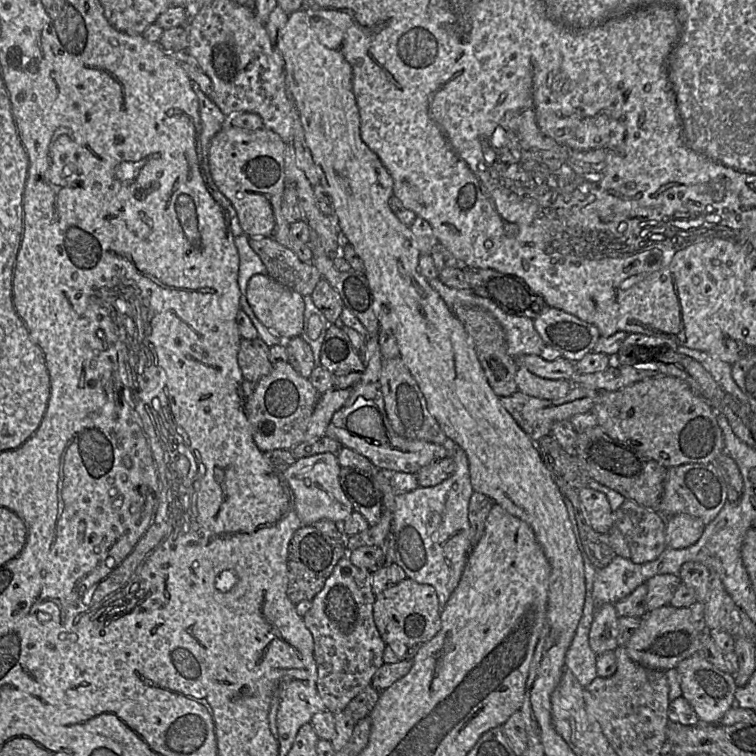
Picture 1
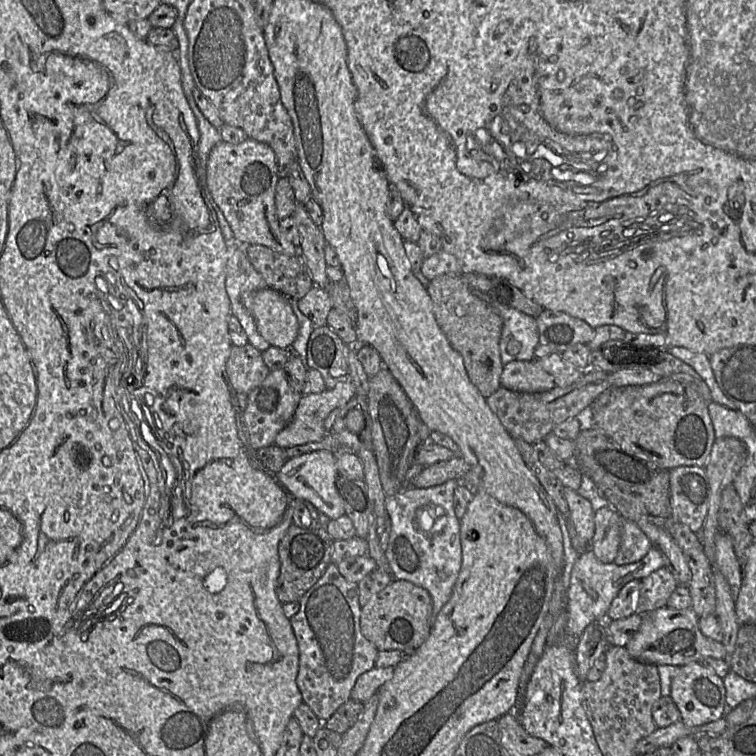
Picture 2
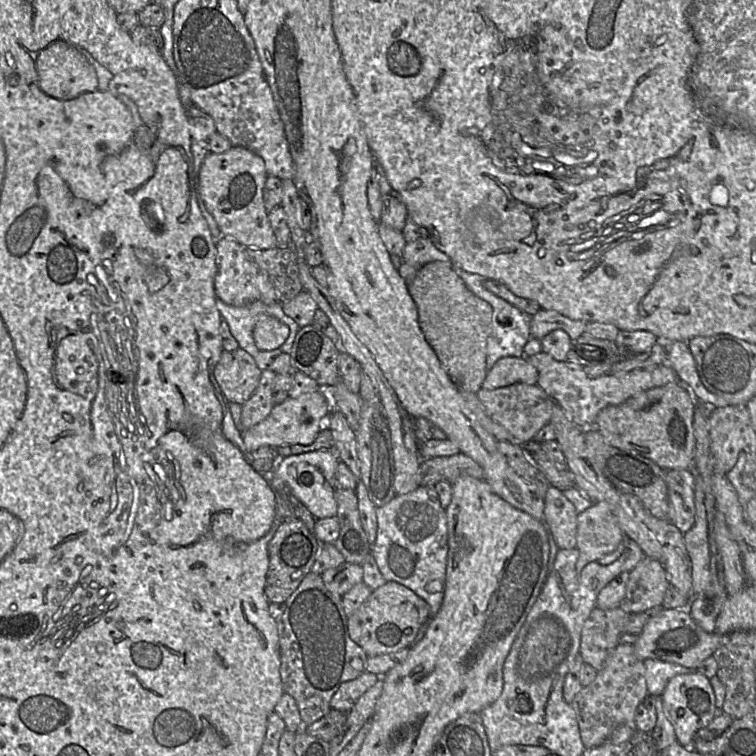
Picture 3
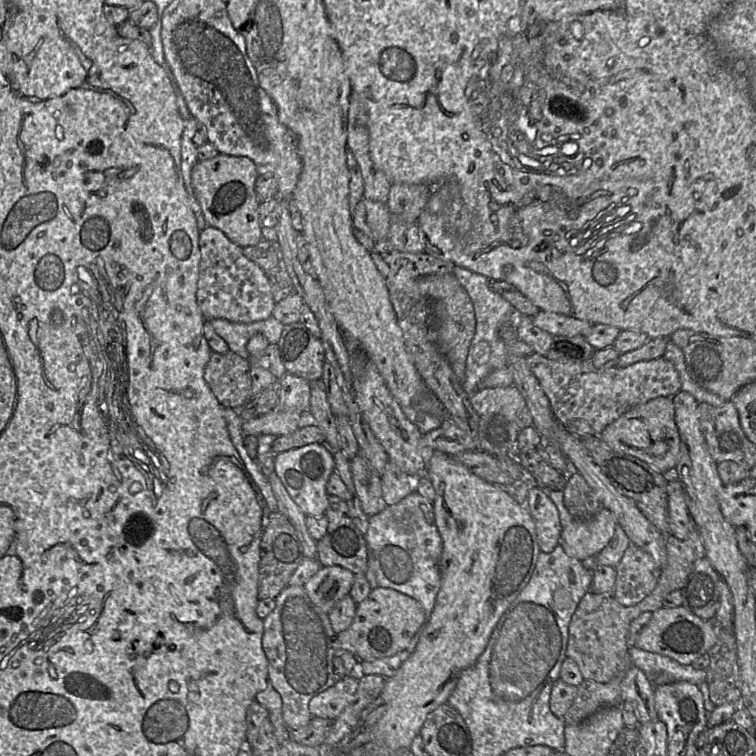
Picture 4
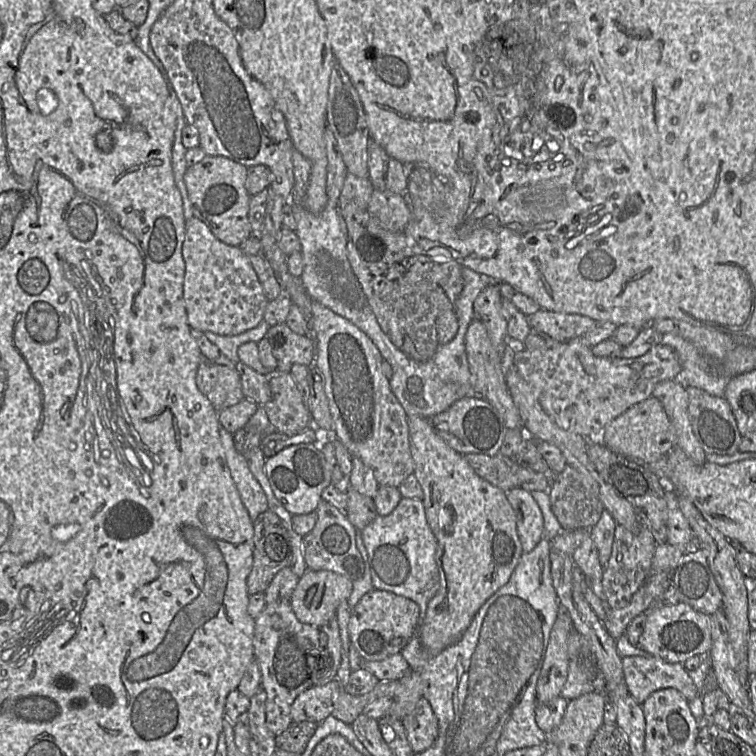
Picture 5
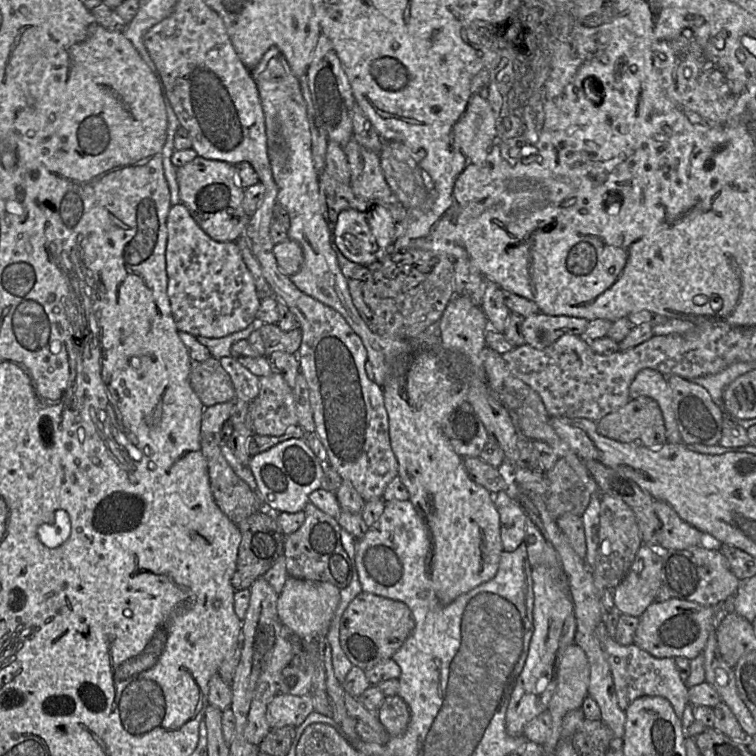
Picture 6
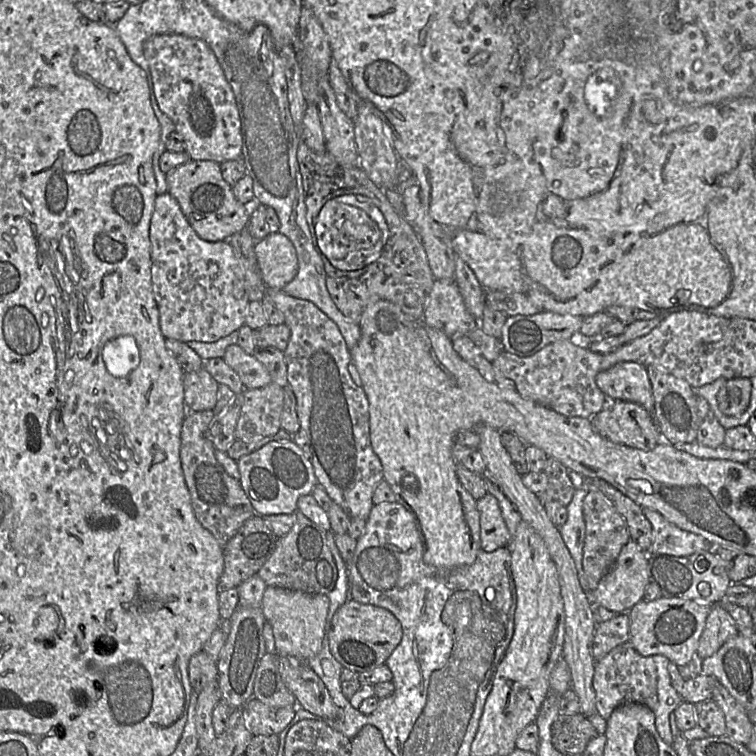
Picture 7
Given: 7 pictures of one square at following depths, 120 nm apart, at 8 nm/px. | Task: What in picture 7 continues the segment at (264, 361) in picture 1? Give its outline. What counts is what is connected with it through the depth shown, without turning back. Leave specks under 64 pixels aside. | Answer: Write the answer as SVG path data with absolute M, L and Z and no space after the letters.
M203 367L183 377L187 412L213 410L218 400L219 383Z

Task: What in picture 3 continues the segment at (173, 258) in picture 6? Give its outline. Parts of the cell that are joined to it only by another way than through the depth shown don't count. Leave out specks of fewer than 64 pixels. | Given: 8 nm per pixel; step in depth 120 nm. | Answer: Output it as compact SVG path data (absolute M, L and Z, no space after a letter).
M221 236L216 240L216 275L214 278L214 291L217 300L233 306L241 306L254 301L265 304L278 302L277 293L267 276L257 265L248 259L244 247L234 239Z

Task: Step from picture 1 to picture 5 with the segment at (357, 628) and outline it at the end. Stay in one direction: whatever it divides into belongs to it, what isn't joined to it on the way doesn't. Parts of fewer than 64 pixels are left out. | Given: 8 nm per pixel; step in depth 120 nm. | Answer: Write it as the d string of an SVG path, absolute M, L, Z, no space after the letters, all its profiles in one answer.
M278 600L275 603L265 604L264 609L255 619L253 634L254 656L262 675L261 690L266 694L265 723L267 728L278 735L286 730L292 723L291 706L296 697L302 692L327 684L335 678L341 663L341 648L337 648L332 638L328 638L325 648L320 648L320 628L300 622L288 600Z

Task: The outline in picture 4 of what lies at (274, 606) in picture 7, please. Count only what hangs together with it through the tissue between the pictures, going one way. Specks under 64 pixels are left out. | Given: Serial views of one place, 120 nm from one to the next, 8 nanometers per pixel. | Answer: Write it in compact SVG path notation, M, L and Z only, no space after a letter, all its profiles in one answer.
M339 566L322 567L304 585L310 600L325 613L349 594L355 575Z

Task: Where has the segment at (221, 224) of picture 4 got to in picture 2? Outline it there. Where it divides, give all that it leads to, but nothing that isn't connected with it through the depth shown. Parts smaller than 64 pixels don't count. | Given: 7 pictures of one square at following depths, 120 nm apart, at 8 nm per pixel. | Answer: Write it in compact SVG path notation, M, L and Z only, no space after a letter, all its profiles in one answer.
M248 138L239 144L230 144L224 141L218 142L209 154L207 164L206 164L206 170L205 170L205 186L213 204L216 207L218 219L219 219L219 214L222 214L222 216L224 217L225 221L227 222L227 224L229 225L233 233L234 240L236 243L251 244L251 245L259 244L259 245L267 246L268 248L276 252L280 252L286 255L296 255L297 253L299 253L299 249L296 245L290 242L286 238L285 234L281 231L279 226L279 218L276 215L275 188L276 188L278 179L279 179L279 168L278 168L276 156L273 149L266 143L259 142L251 138Z

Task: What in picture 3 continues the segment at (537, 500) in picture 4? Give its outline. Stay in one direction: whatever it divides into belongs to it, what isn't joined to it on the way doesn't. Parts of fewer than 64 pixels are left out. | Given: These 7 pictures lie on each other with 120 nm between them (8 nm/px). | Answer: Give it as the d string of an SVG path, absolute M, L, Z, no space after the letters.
M550 486L545 491L543 514L543 523L557 547L575 547L578 512L561 490Z

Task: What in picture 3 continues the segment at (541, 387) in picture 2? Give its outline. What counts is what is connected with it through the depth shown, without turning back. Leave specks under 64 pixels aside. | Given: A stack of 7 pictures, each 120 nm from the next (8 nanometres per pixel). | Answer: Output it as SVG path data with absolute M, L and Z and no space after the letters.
M524 356L504 357L488 369L482 389L496 389L515 383L535 385L538 370Z

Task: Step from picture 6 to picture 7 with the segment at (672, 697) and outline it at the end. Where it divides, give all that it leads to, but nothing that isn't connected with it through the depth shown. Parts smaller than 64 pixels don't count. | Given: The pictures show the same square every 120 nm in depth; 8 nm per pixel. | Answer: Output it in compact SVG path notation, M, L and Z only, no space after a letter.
M630 641L613 648L595 663L592 684L596 713L607 720L617 707L625 703L643 704L654 712L656 729L661 738L672 743L674 738L682 735L673 713L683 699L671 683L669 664L670 660L664 655L640 655Z

